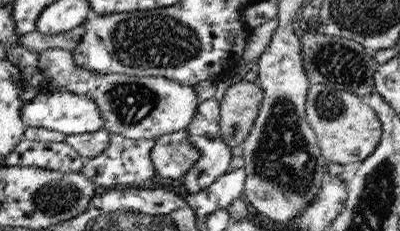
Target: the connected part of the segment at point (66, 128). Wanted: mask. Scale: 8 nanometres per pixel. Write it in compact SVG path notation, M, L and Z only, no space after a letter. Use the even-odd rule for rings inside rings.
M61 90L40 92L32 100L24 103L22 120L25 122L25 126L43 127L65 135L94 133L104 129L103 118L99 114L95 100L87 96Z

